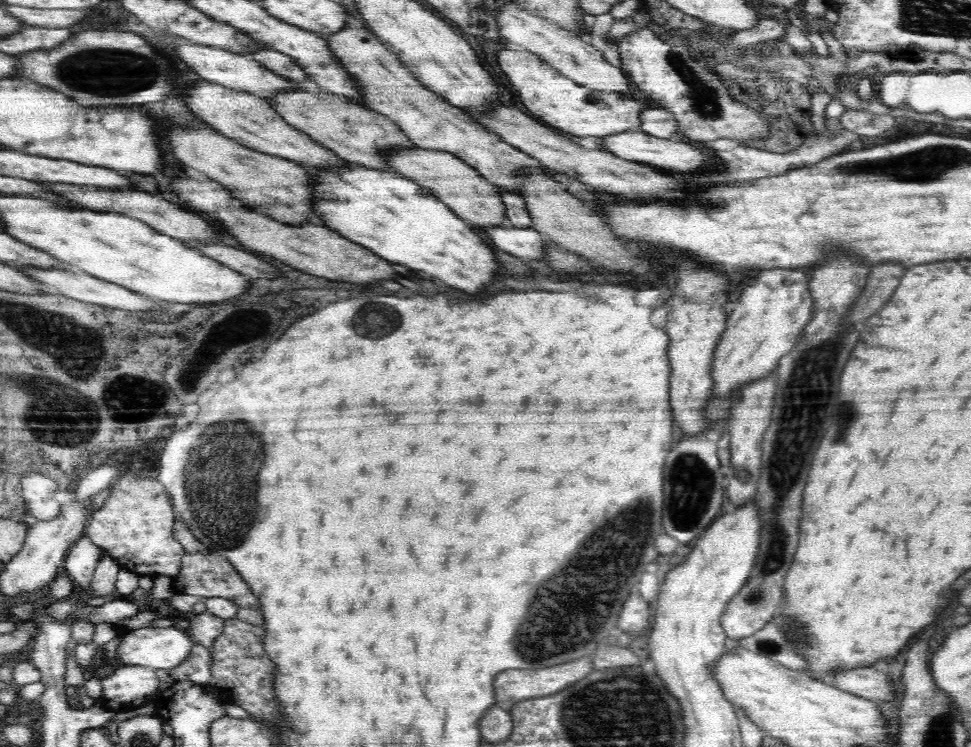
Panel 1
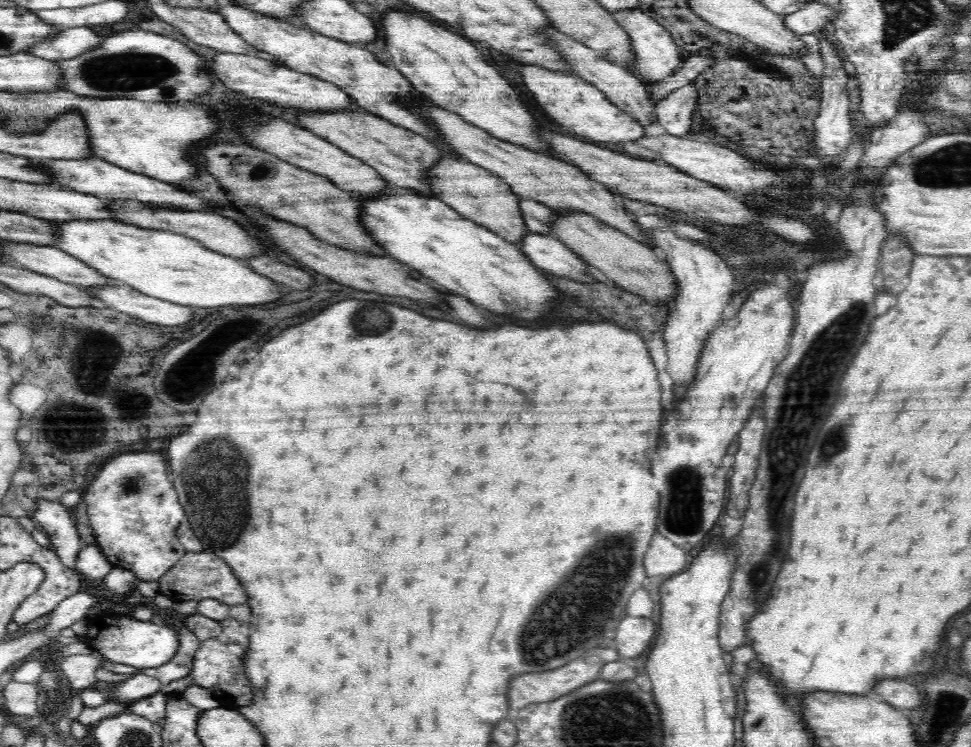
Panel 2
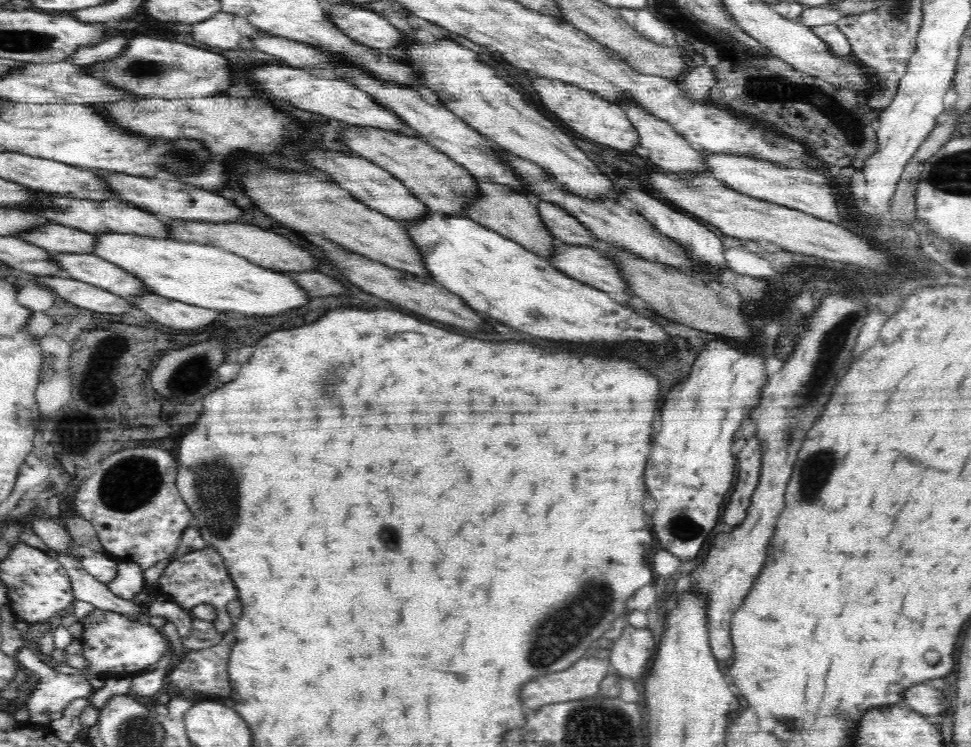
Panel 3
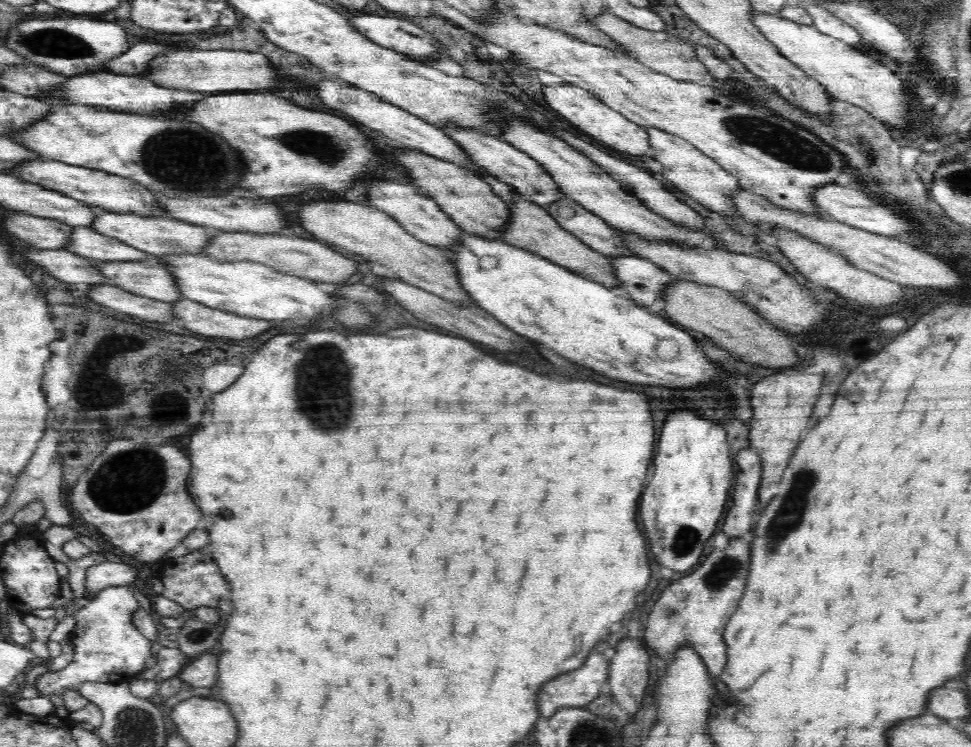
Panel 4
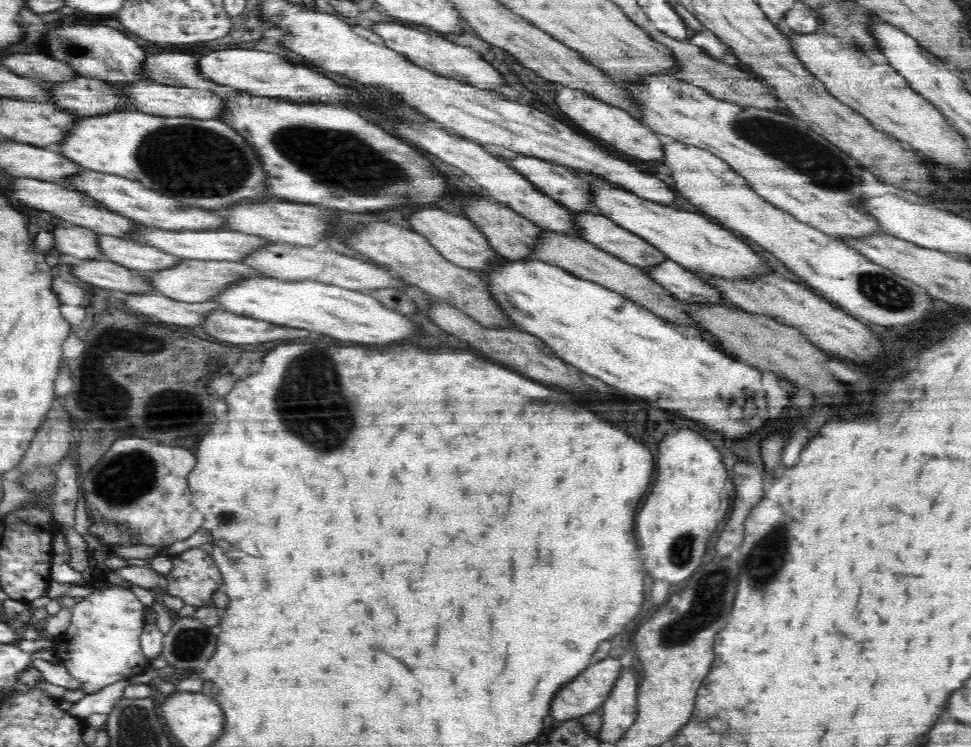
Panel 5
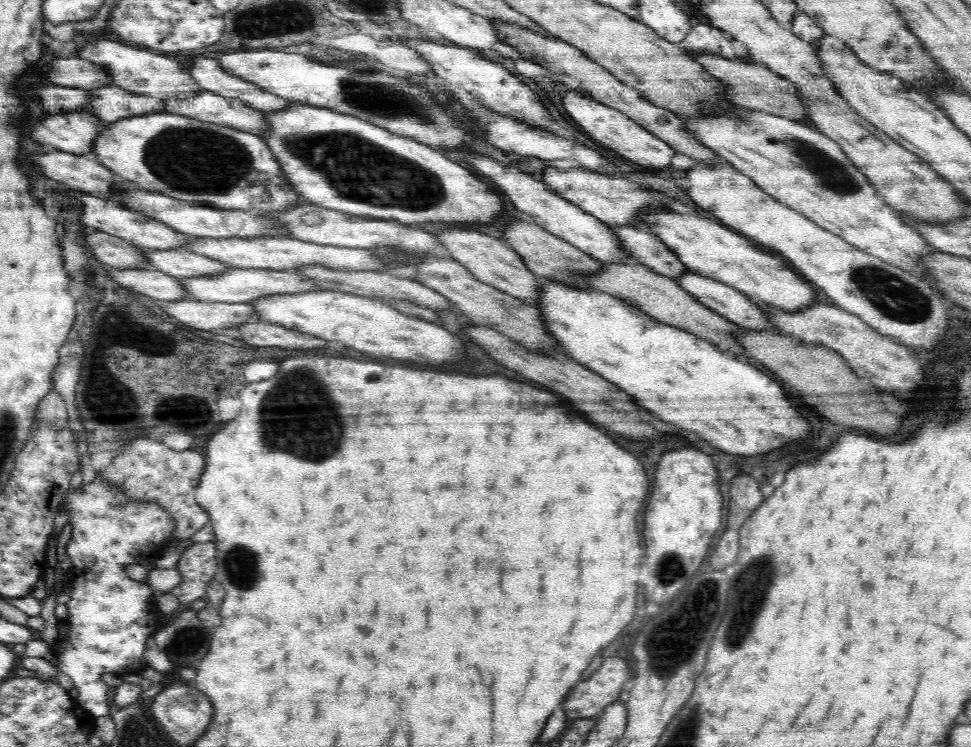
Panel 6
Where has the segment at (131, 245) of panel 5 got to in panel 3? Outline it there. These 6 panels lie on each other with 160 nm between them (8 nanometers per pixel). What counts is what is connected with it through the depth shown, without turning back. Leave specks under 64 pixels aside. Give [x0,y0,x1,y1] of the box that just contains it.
[18,223,97,254]

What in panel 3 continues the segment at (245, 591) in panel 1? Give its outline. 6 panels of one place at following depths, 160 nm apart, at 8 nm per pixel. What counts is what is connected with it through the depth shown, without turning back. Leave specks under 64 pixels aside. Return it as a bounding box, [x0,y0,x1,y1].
[158,548,238,635]

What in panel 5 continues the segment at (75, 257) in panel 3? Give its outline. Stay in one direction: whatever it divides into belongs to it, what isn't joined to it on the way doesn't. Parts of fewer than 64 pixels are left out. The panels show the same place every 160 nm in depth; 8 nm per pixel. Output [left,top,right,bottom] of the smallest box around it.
[149,259,268,303]

